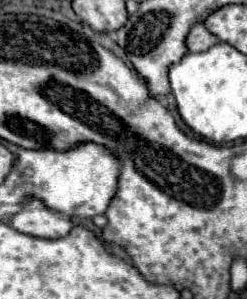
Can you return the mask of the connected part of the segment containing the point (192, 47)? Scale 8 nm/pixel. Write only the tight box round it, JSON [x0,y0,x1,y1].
[187,22,219,52]

